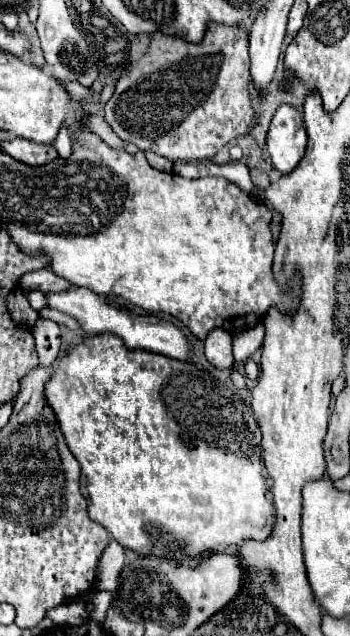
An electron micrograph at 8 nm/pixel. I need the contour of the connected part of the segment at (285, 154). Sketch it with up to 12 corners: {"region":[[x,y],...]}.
{"region":[[281,105],[267,133],[271,163],[293,171],[307,147],[301,113]]}

